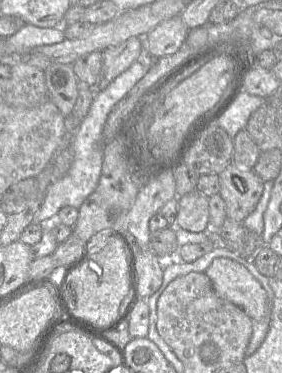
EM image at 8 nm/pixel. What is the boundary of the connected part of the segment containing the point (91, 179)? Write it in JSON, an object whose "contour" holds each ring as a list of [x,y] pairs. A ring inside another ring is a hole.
{"contour":[[[138,61],[116,77],[104,90],[96,92],[87,116],[83,119],[72,137],[72,149],[74,161],[69,172],[56,180],[49,187],[48,192],[36,213],[33,223],[50,224],[55,221],[59,210],[64,206],[80,208],[86,198],[91,195],[98,186],[103,163],[103,128],[114,106],[122,100],[134,85],[143,78],[149,68]]]}

